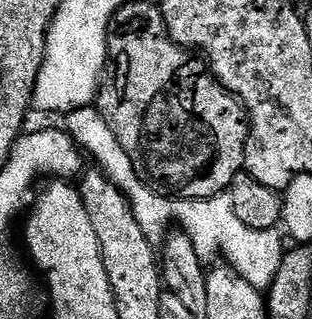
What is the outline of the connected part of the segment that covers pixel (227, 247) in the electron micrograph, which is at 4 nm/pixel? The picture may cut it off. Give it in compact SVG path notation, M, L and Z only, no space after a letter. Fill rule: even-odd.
M96 106L80 107L68 112L64 116L64 130L69 132L78 148L87 150L93 154L93 159L98 168L104 175L125 192L126 199L133 207L135 221L139 221L139 229L148 237L149 242L157 245L162 242L163 230L161 231L161 219L178 219L180 230L188 235L193 246L201 249L204 243L214 243L221 250L221 255L226 264L236 271L243 281L247 281L255 290L265 293L268 292L270 284L273 283L279 271L283 246L281 247L280 230L274 229L247 229L239 217L235 217L233 206L228 194L222 193L210 199L179 199L169 198L164 194L158 193L152 187L146 187L138 179L135 169L131 165L131 157L123 153L119 145L119 137L111 133L111 125L103 121L103 117L96 109Z

